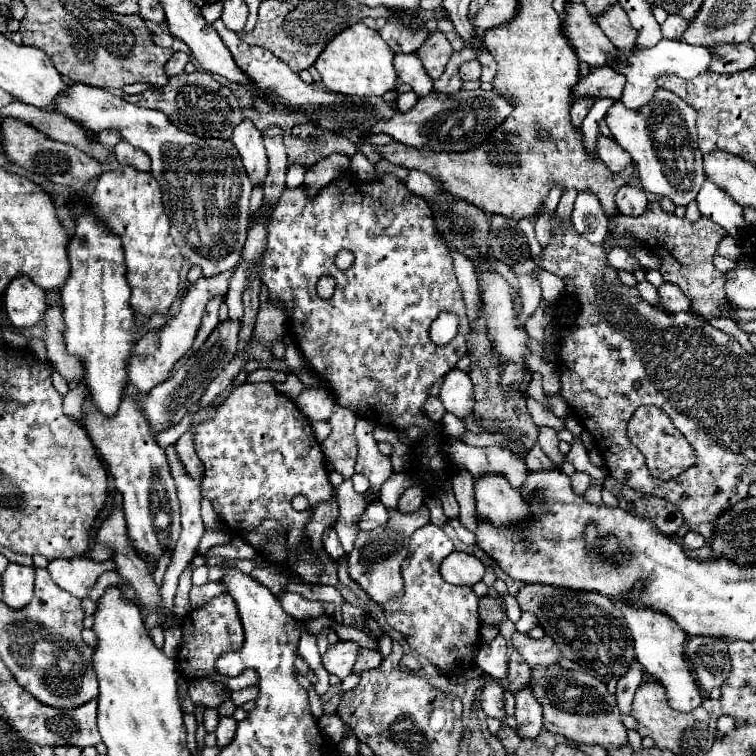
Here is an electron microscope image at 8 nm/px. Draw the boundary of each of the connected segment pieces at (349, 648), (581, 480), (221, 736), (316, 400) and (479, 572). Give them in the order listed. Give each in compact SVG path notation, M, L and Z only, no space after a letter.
M339 641L337 645L331 645L323 655L323 667L327 673L337 675L339 679L345 679L353 671L353 663L357 657L359 645L353 641Z
M575 471L575 473L571 475L571 487L573 487L573 491L575 491L577 495L583 495L589 485L591 485L591 483L589 483L589 475L587 475L587 473Z
M219 717L217 729L215 729L215 735L217 735L217 747L225 747L225 745L233 739L235 729L237 729L237 721L235 721L233 717Z
M303 387L295 403L309 421L319 421L319 419L327 421L335 405L333 397L321 387Z
M465 551L449 553L441 563L441 575L451 585L475 585L483 579L485 565Z

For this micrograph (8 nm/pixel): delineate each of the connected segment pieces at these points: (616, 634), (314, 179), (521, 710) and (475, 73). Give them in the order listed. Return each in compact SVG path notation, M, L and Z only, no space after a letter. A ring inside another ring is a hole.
M525 585L519 595L517 603L521 611L529 611L539 619L539 627L545 629L549 637L553 637L565 659L575 661L597 675L615 675L621 677L629 671L629 663L633 661L633 639L625 627L623 615L619 607L605 595L593 591L579 591L567 587L553 587L553 585ZM571 623L573 639L565 637L563 625ZM629 655L629 661L627 661Z
M333 153L329 157L325 157L325 159L319 159L305 173L303 185L309 189L311 195L315 195L315 191L319 191L321 187L325 187L331 181L335 181L347 169L349 169L349 157L347 155L341 155L341 153Z
M529 683L519 689L515 695L515 719L517 719L517 735L521 737L537 737L541 723L541 703L535 699Z
M467 61L461 69L459 69L459 75L463 81L471 81L471 79L479 79L481 75L481 67L479 67L479 61Z

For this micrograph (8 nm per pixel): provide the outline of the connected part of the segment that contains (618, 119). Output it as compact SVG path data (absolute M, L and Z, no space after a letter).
M657 89L653 101L637 111L629 111L621 101L615 101L605 121L615 141L637 165L643 189L659 197L669 197L675 205L689 205L707 179L703 171L703 153L697 143L695 119L697 111L681 97L667 89Z

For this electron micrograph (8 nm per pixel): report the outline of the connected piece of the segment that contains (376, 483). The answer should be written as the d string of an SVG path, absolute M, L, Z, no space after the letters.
M357 419L355 425L355 437L357 437L357 463L355 463L355 471L363 473L369 483L371 489L381 489L381 485L387 481L385 479L385 455L377 449L377 443L373 439L373 429L375 425L369 423L367 419Z

